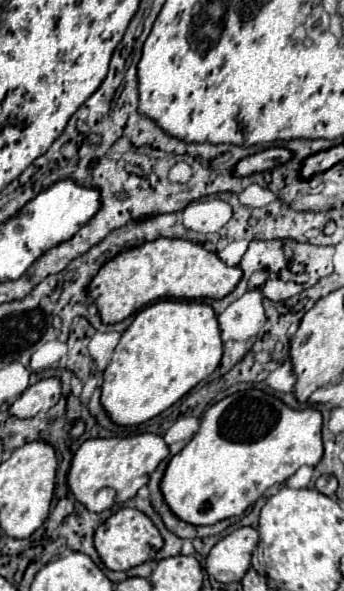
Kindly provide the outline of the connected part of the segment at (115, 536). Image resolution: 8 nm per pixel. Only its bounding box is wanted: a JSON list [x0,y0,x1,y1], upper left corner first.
[94,508,164,570]

